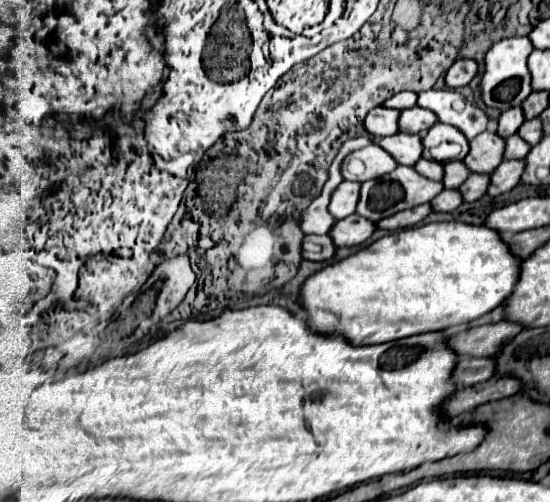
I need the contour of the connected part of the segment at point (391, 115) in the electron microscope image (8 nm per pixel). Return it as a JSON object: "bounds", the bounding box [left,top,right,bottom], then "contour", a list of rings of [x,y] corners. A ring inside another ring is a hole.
{"bounds":[363,107,399,139],"contour":[[[375,107],[367,113],[363,127],[365,127],[367,133],[381,139],[381,137],[387,137],[387,135],[395,135],[399,131],[395,127],[395,119],[399,119],[399,111],[391,111],[387,107]]]}

